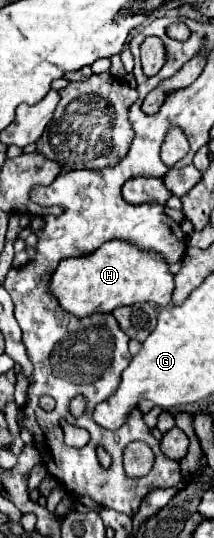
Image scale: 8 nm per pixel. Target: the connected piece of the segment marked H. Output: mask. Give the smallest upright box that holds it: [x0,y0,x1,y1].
[48,241,174,319]

